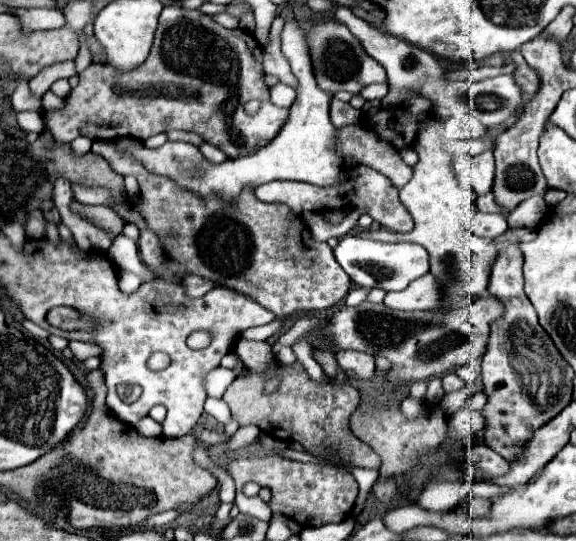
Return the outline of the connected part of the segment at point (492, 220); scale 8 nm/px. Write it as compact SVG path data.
M476 210L472 216L472 232L476 236L488 236L488 238L498 238L504 234L508 228L508 222L502 214L498 212L480 212Z

